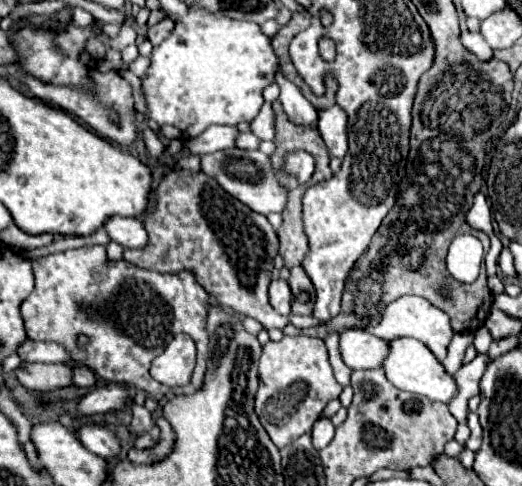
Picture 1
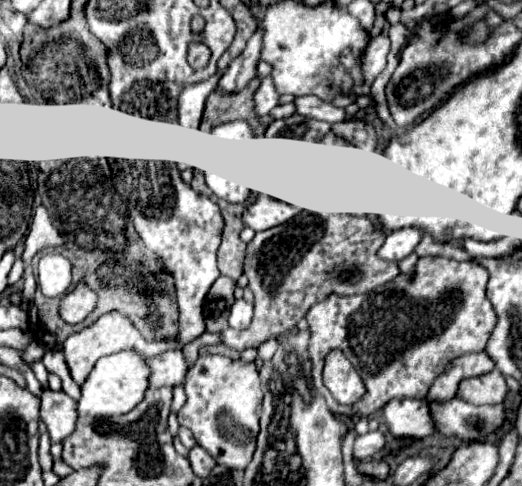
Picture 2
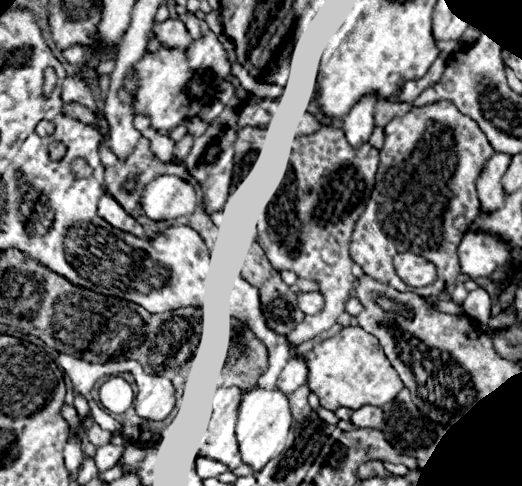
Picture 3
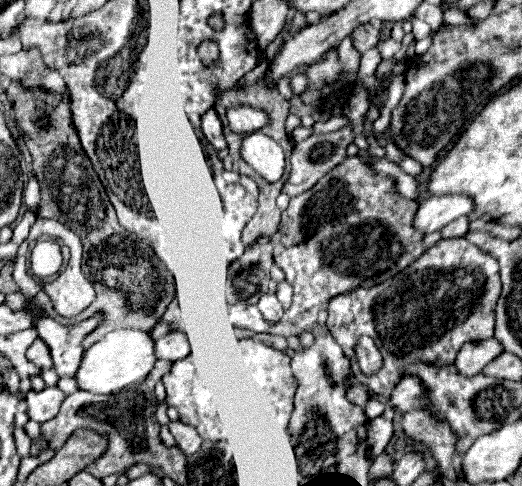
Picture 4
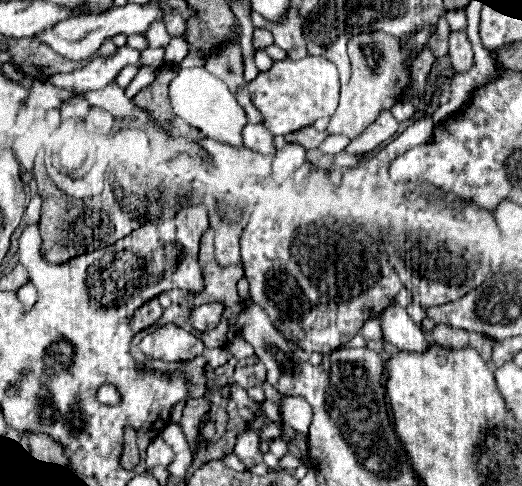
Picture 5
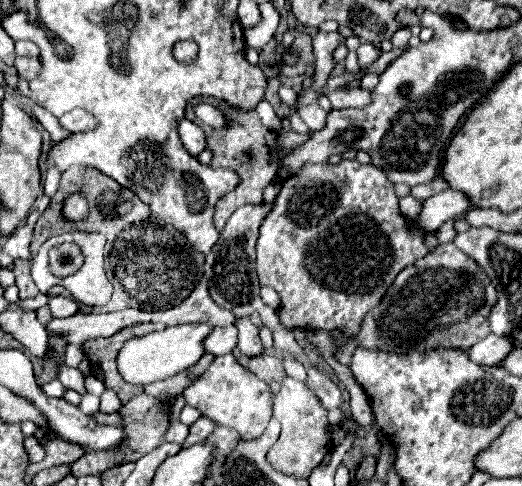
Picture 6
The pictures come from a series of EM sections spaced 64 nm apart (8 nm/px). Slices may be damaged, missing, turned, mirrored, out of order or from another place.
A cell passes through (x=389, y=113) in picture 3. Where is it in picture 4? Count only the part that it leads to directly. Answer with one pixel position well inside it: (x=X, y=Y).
(x=459, y=228)

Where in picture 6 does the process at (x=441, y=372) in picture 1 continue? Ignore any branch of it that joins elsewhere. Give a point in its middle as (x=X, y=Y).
(x=160, y=355)

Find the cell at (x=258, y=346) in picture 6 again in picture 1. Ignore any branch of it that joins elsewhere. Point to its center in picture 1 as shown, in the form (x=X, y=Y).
(x=278, y=291)

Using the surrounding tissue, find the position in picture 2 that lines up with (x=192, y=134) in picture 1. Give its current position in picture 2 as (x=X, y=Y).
(x=333, y=105)

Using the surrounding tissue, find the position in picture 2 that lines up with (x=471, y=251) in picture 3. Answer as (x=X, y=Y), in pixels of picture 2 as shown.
(x=395, y=408)

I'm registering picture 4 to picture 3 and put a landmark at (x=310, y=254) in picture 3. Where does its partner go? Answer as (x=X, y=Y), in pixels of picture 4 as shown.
(x=301, y=267)

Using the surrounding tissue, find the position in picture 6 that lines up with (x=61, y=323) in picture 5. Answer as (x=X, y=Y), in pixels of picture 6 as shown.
(x=112, y=100)

